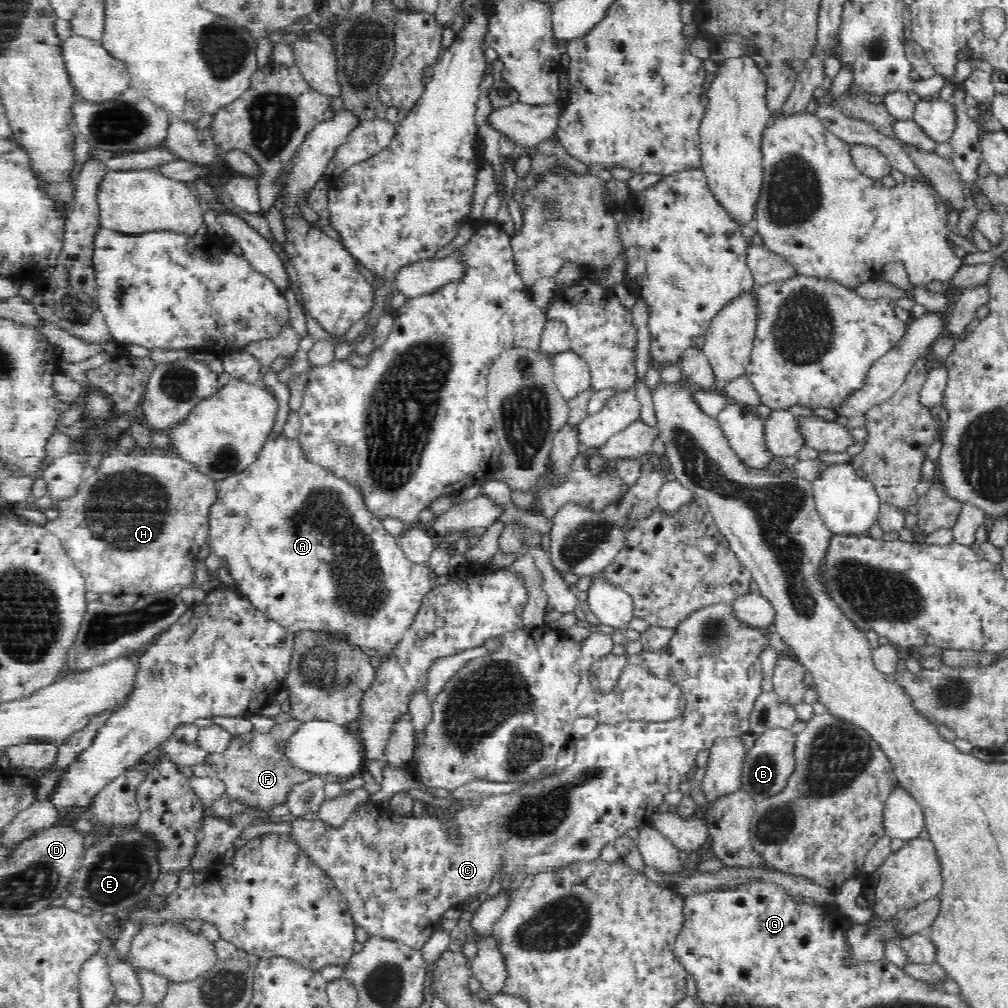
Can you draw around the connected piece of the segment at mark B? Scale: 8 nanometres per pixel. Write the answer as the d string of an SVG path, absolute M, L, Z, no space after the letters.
M774 728L759 734L752 748L746 750L742 765L741 789L756 804L781 794L787 786L788 779L795 769L795 734L790 729Z

